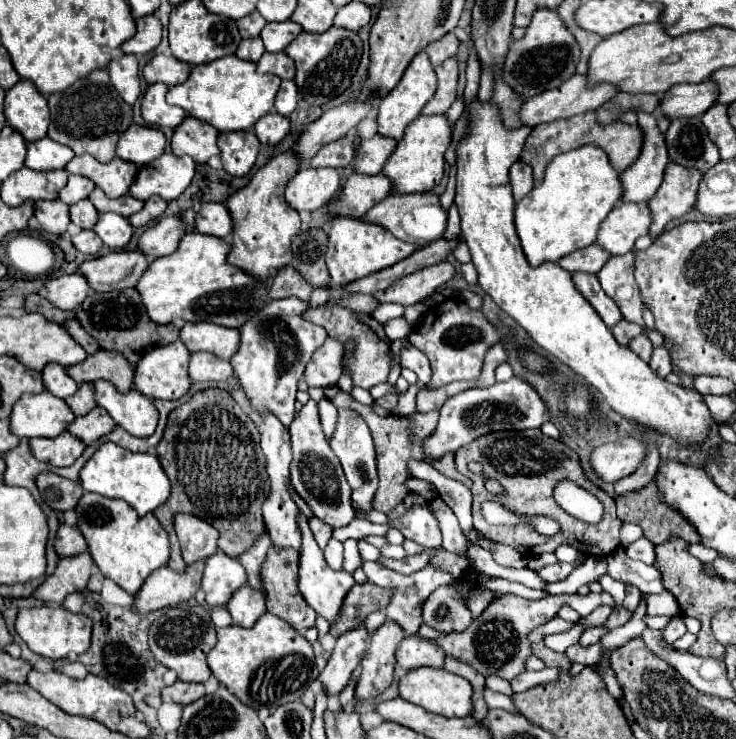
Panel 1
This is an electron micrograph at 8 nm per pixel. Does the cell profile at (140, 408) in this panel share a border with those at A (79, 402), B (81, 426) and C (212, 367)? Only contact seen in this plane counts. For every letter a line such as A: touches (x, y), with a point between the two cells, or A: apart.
A: touches (94, 394)
B: touches (108, 414)
C: apart

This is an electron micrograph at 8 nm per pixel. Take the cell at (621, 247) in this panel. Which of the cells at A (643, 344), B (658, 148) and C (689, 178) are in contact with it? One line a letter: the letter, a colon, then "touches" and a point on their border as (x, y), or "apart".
A: apart
B: touches (633, 202)
C: touches (651, 217)

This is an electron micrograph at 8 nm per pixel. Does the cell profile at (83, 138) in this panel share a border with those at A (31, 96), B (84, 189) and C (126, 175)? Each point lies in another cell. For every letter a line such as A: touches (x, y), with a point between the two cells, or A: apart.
A: touches (49, 123)
B: apart
C: touches (95, 157)

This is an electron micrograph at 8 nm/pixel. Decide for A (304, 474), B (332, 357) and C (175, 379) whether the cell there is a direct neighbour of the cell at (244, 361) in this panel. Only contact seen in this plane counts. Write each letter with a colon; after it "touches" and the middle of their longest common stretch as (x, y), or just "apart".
A: touches (291, 421)
B: touches (311, 357)
C: apart

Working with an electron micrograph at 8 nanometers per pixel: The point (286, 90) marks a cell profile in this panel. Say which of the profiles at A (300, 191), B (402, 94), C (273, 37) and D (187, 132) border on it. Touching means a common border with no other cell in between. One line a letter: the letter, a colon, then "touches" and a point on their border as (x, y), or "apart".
A: apart
B: apart
C: apart
D: apart

